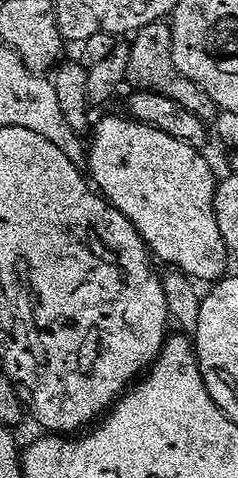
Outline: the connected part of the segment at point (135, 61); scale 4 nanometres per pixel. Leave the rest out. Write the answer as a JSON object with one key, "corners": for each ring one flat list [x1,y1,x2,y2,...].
{"corners":[[167,21,151,22,141,30,131,35,128,46,128,76,126,79,129,87,137,90,149,90,162,96,170,96,174,104,180,104,186,108,186,112,192,112,194,116,201,118,205,124,211,123,218,113,218,107,214,100,198,84,186,80,176,68,172,59,172,31]]}

